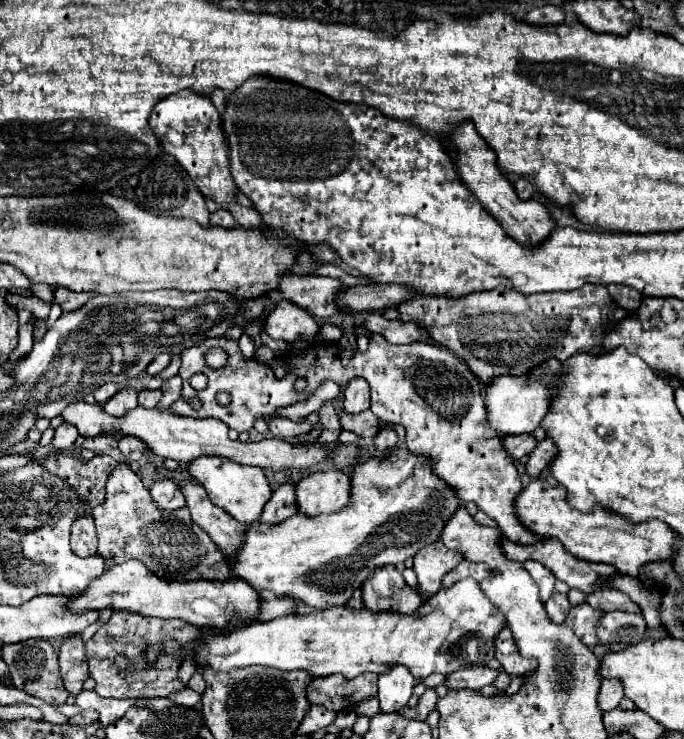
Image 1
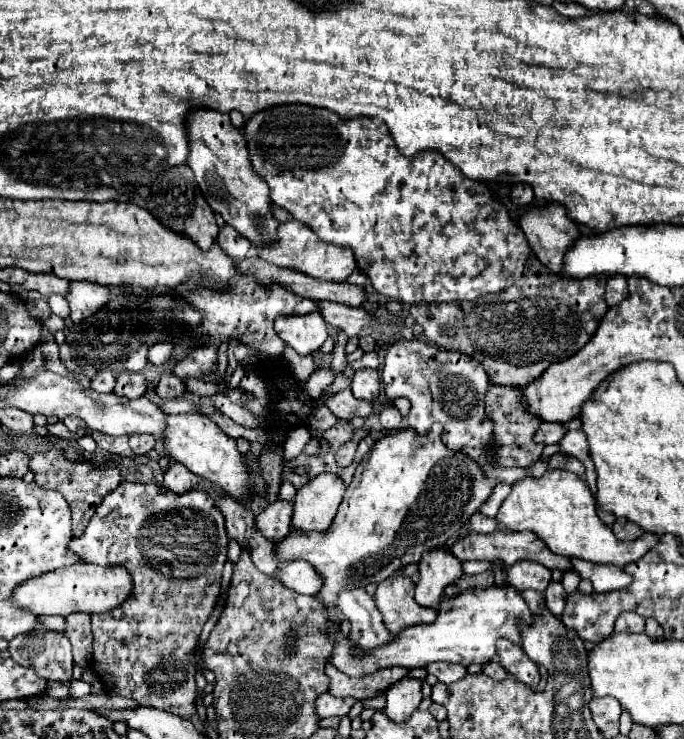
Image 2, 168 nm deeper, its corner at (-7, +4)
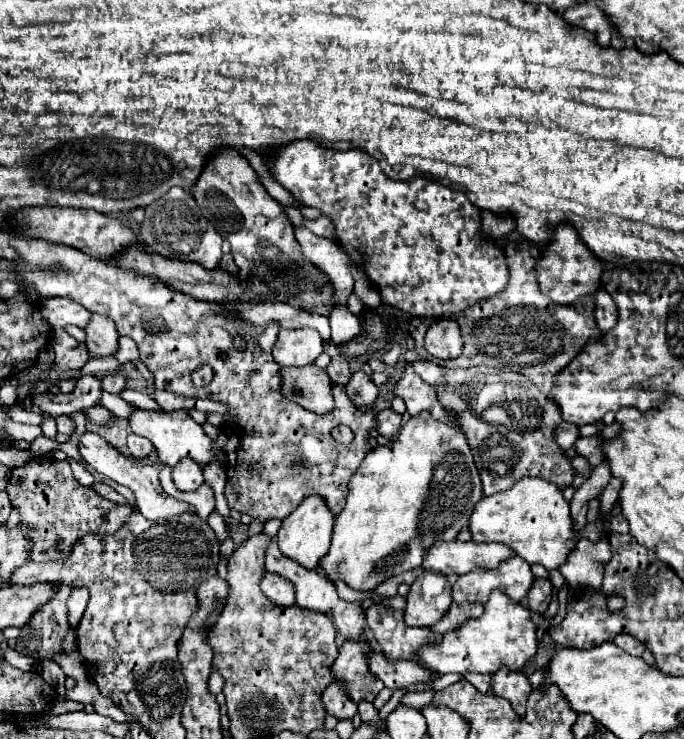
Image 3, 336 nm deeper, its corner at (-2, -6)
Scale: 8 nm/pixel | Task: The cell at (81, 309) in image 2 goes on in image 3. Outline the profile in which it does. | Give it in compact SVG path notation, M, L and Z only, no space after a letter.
M91 313L87 325L85 325L85 345L89 355L93 357L101 357L101 355L113 355L117 351L117 329L115 323L105 317L105 315L97 315Z

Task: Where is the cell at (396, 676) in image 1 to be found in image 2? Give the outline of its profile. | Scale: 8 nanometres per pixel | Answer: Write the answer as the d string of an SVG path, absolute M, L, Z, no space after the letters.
M402 679L402 681L394 683L386 691L384 713L396 723L406 721L406 717L410 717L410 713L418 711L418 705L422 701L420 687L422 687L422 683L418 679Z

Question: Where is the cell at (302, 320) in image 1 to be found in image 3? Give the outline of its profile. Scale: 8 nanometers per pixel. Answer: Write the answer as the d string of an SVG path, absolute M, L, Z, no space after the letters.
M281 329L273 347L273 359L283 367L303 367L323 353L323 339L313 329Z

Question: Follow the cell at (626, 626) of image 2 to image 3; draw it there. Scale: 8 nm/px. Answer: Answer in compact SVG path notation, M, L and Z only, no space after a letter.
M625 633L617 635L617 637L613 639L613 643L615 643L617 647L621 647L623 651L627 651L629 655L641 655L643 649L645 649L645 645L643 645L639 639L635 639L633 635L625 635Z

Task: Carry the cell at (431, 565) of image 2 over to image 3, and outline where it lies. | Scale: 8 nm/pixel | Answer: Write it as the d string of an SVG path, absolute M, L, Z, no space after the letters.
M423 571L407 595L405 623L413 627L433 627L451 603L451 585L447 577L441 573Z

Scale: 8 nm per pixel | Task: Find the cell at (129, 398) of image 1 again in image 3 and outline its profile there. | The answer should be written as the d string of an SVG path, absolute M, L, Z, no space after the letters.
M109 375L109 377L101 379L101 385L103 385L103 391L119 395L127 387L127 379L121 375Z

